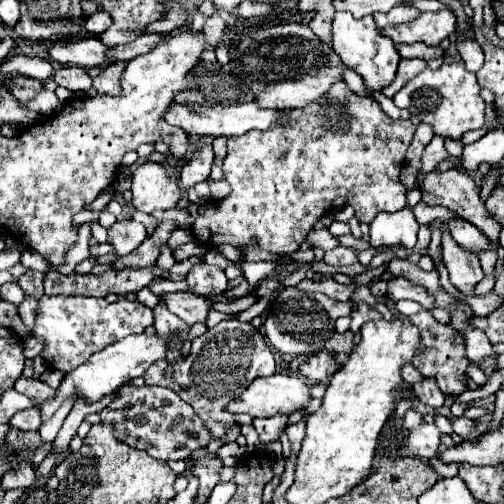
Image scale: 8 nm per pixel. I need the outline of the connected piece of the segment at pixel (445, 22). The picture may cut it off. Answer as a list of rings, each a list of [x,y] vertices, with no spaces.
[[[451,10],[421,12],[419,18],[407,22],[407,24],[383,28],[381,34],[389,36],[395,44],[423,42],[427,46],[439,46],[439,42],[443,38],[449,38],[455,32],[455,26],[457,26],[457,18]]]

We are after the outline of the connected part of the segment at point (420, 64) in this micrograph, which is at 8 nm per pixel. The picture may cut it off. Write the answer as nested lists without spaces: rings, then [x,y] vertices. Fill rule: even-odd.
[[[401,60],[399,62],[399,68],[397,68],[395,80],[389,86],[383,88],[383,94],[387,98],[393,98],[395,92],[399,92],[403,84],[407,84],[407,80],[411,80],[413,76],[417,76],[425,68],[427,68],[427,62],[423,62],[423,60]]]

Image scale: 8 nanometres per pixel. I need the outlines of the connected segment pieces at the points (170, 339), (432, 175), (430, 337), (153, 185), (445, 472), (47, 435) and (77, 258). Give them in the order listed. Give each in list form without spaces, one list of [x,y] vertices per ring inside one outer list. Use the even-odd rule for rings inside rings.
[[[159,302],[153,308],[153,314],[155,314],[155,324],[153,326],[155,326],[157,336],[167,338],[167,356],[165,356],[165,362],[169,364],[169,368],[165,372],[165,378],[173,378],[173,364],[185,360],[181,348],[189,340],[191,326],[187,322],[183,322],[179,316],[171,314],[167,310],[167,306],[163,306],[163,302]]]
[[[453,168],[453,170],[445,170],[445,172],[437,172],[437,170],[431,170],[425,174],[425,180],[421,182],[421,194],[423,194],[423,202],[427,206],[445,206],[453,212],[457,212],[463,220],[471,222],[473,226],[477,226],[479,230],[483,230],[483,234],[487,234],[487,238],[491,238],[491,242],[499,242],[499,222],[495,222],[491,218],[491,214],[487,212],[483,200],[479,198],[479,188],[475,184],[475,180],[465,174],[463,170],[459,168]]]
[[[421,310],[419,314],[411,316],[411,322],[415,322],[415,326],[419,326],[421,334],[423,334],[423,346],[427,346],[427,352],[419,358],[415,358],[415,368],[425,376],[425,378],[433,378],[437,382],[437,386],[441,388],[441,392],[445,394],[463,394],[467,390],[467,358],[463,354],[463,344],[459,342],[459,334],[455,334],[455,330],[449,330],[449,326],[439,324],[427,310]]]
[[[145,162],[133,172],[133,206],[141,212],[153,212],[157,208],[169,210],[175,208],[181,190],[179,190],[179,166]]]
[[[433,456],[429,462],[441,476],[455,476],[457,474],[457,464],[443,464],[443,462],[439,462],[437,456]]]
[[[75,398],[65,400],[61,408],[59,408],[59,410],[57,410],[57,412],[49,420],[41,425],[39,434],[43,441],[53,442],[55,440],[65,418],[67,417],[67,414],[69,414],[74,404]]]
[[[91,223],[81,225],[78,232],[77,242],[69,249],[69,252],[67,252],[65,264],[62,264],[61,268],[59,268],[61,272],[69,274],[69,272],[75,270],[75,266],[77,266],[79,262],[83,262],[83,260],[89,258],[89,240],[91,236]]]

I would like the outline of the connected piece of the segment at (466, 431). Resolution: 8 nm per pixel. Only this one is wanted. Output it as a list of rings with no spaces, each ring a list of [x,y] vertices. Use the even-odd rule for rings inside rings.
[[[453,418],[451,420],[455,432],[463,438],[463,440],[475,440],[479,438],[481,434],[485,434],[489,428],[487,424],[481,424],[481,422],[475,422],[475,420],[469,420],[469,418]]]

